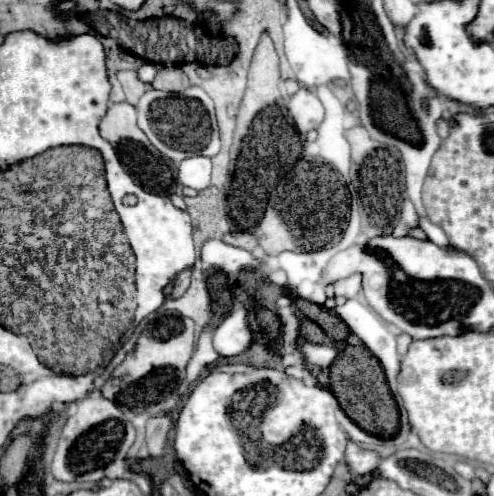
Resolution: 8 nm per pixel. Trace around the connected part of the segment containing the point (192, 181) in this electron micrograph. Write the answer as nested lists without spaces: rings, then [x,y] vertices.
[[[190,157],[178,165],[178,181],[184,187],[202,191],[210,185],[210,171],[212,163],[208,157]]]

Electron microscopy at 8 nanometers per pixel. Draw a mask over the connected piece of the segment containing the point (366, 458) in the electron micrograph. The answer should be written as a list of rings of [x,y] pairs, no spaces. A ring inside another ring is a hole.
[[[350,441],[348,449],[346,449],[346,463],[350,465],[350,471],[360,477],[360,475],[372,473],[378,467],[380,455],[376,451],[366,451],[360,445]]]

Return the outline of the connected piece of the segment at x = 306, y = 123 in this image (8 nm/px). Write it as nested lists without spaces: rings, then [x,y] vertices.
[[[300,89],[288,103],[288,113],[294,119],[294,125],[300,133],[308,133],[316,129],[324,119],[324,107],[318,101],[318,97],[308,91]]]

